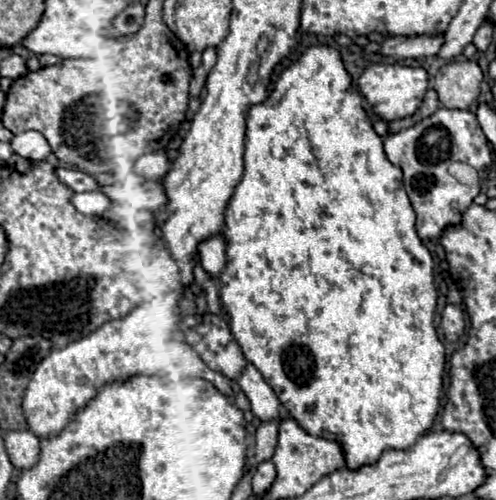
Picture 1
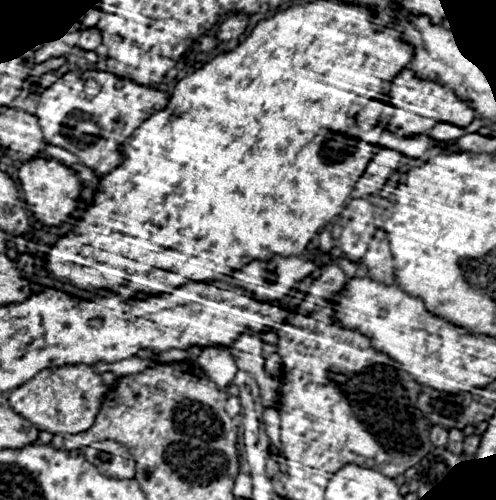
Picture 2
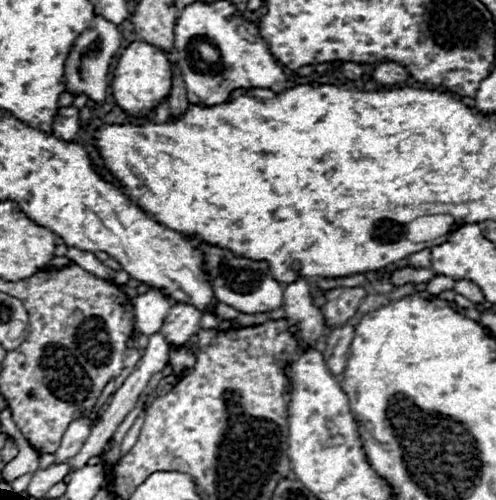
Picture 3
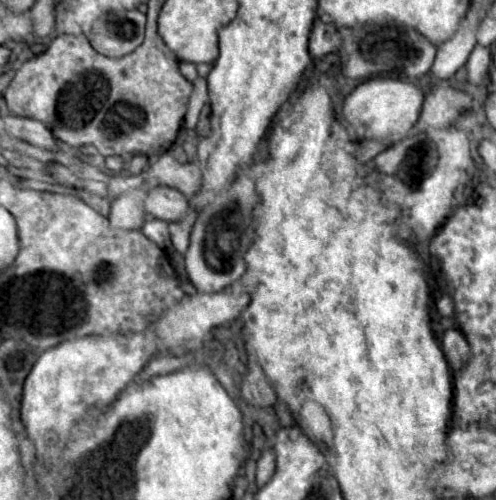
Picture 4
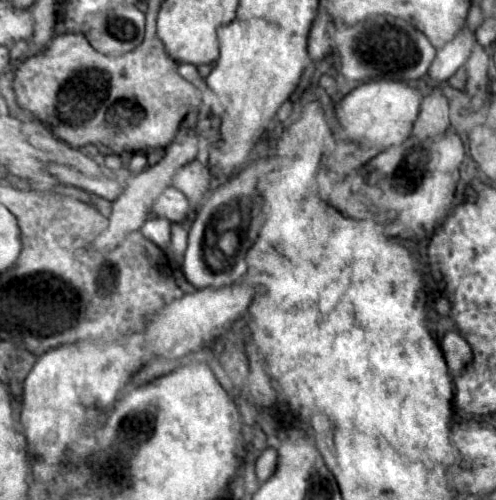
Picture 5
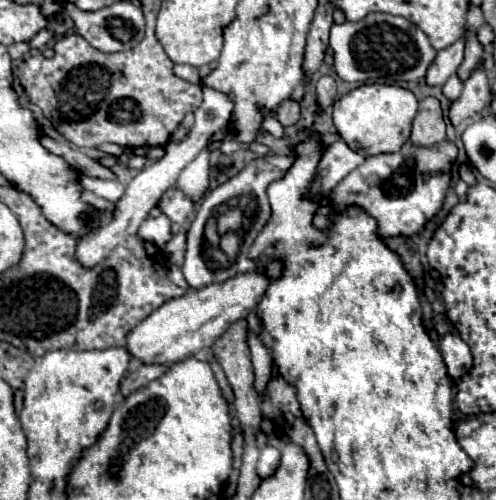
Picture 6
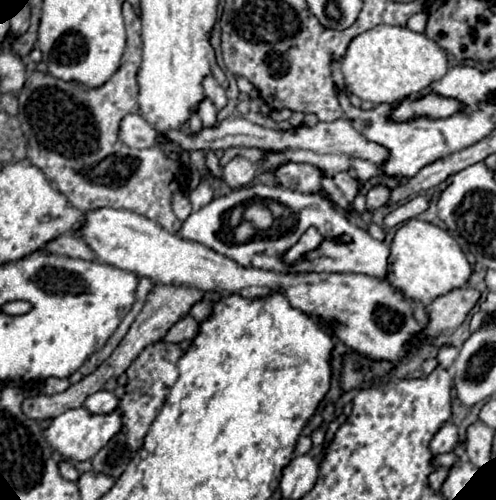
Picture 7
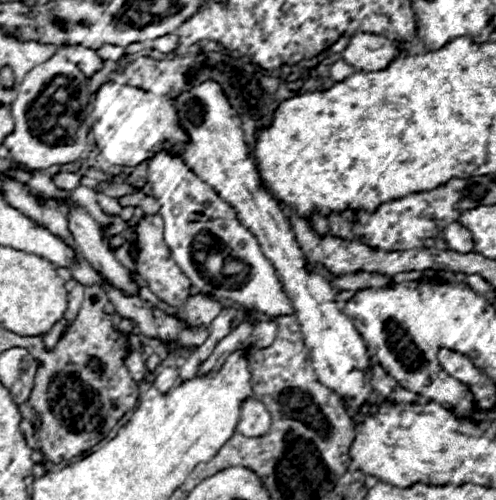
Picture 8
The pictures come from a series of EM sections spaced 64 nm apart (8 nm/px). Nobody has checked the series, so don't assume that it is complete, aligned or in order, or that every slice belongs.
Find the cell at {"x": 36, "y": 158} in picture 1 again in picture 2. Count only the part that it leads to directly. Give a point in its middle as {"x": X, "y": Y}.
{"x": 243, "y": 492}

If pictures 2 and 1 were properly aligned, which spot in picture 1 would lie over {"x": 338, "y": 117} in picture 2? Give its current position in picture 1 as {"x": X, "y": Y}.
{"x": 325, "y": 382}

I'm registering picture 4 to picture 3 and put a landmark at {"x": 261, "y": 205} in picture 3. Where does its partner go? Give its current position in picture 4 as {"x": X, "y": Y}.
{"x": 295, "y": 251}

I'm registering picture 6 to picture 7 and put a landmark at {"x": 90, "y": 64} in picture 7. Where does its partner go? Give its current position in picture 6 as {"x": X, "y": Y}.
{"x": 4, "y": 250}

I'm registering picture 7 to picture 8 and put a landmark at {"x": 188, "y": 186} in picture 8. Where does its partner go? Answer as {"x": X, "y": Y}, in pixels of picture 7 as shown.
{"x": 335, "y": 256}

